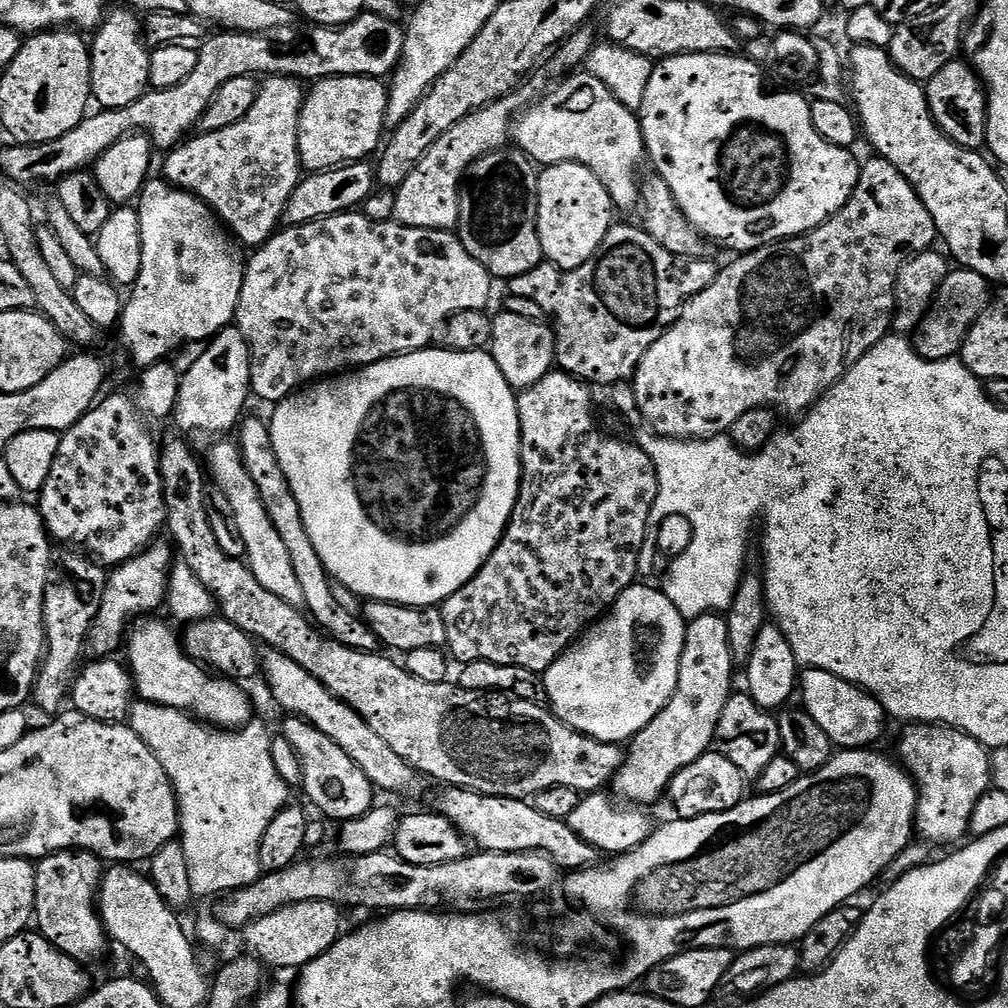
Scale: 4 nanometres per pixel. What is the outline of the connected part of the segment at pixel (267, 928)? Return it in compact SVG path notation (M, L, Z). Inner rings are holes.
M315 900L314 902L298 902L294 906L286 906L266 918L253 920L247 928L243 929L244 944L249 953L260 961L261 965L272 968L293 968L299 970L305 968L314 958L326 954L330 946L334 946L342 935L340 929L341 905L334 900Z

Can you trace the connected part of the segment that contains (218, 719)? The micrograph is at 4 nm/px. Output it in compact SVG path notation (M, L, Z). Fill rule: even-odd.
M148 618L137 623L126 640L127 663L139 699L149 704L181 709L220 730L245 727L251 721L248 719L252 716L252 704L247 694L240 689L243 687L227 678L207 676L204 673L207 671L185 653L177 633L176 636L172 633L171 626L156 619Z

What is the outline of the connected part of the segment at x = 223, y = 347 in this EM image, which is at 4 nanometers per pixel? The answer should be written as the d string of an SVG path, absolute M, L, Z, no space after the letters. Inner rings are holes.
M229 326L216 333L203 345L204 353L189 366L183 369L180 377L180 389L176 399L176 411L174 413L175 427L181 433L188 432L220 432L216 434L228 434L228 432L239 425L242 417L245 415L248 400L252 390L252 375L250 366L252 365L252 355L248 349L246 338L242 338L240 329L235 326Z

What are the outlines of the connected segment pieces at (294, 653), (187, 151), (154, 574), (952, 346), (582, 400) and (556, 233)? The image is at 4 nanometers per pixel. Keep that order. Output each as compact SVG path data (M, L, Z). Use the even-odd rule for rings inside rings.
M171 430L159 441L160 473L162 474L162 490L168 518L166 532L169 532L171 543L178 553L179 559L206 586L211 594L215 607L223 619L229 620L238 630L273 652L286 654L302 670L309 672L330 694L334 694L346 706L350 706L360 715L421 777L433 776L441 780L441 785L453 788L468 788L472 792L480 792L483 796L509 796L515 800L534 798L542 790L550 790L554 786L566 786L581 794L591 794L607 789L616 772L624 764L625 749L618 744L607 744L595 740L592 736L584 736L559 720L547 707L531 704L498 692L475 692L461 688L459 683L422 682L405 670L403 663L387 660L380 656L379 651L359 652L353 648L339 644L337 640L314 627L313 621L306 618L300 608L282 602L282 598L274 598L258 578L249 570L243 559L228 556L220 551L218 538L214 538L214 530L210 530L210 518L206 518L206 498L210 488L206 483L206 472L196 461L192 448L179 431Z
M269 76L257 87L254 106L246 118L226 126L226 130L193 135L165 155L163 179L207 204L248 250L259 248L276 235L290 194L301 182L298 122L305 95L301 81Z
M160 543L149 544L134 558L130 558L125 564L115 565L108 572L106 590L102 594L102 606L88 631L86 648L89 653L93 652L91 654L93 657L108 658L116 654L119 648L121 651L129 635L130 625L141 618L151 617L155 613L152 612L155 608L165 607L168 578L172 575L174 567L174 548L171 543Z
M957 267L949 271L936 295L932 297L932 304L916 327L911 337L913 348L924 360L951 360L964 345L966 334L974 326L974 322L982 314L990 299L990 282L982 274L969 268Z
M553 370L546 374L546 378L542 378L542 382L534 382L534 386L523 389L516 397L516 413L520 419L520 493L512 511L512 519L508 521L504 536L489 554L488 561L478 569L474 578L470 578L470 582L463 584L442 605L448 639L446 648L451 659L460 660L461 665L485 660L542 674L567 650L569 644L607 613L628 587L637 583L636 571L640 568L640 551L644 548L644 539L647 536L649 539L650 525L653 523L650 510L658 498L658 474L654 470L654 462L650 462L639 443L632 441L631 444L628 440L607 436L596 425L596 416L592 413L592 392L593 389L583 380L577 380L575 376L570 376L563 370Z
M550 164L539 173L538 182L538 234L544 251L544 260L565 270L582 266L602 246L609 228L614 223L614 205L606 186L594 178L594 174L581 164Z

